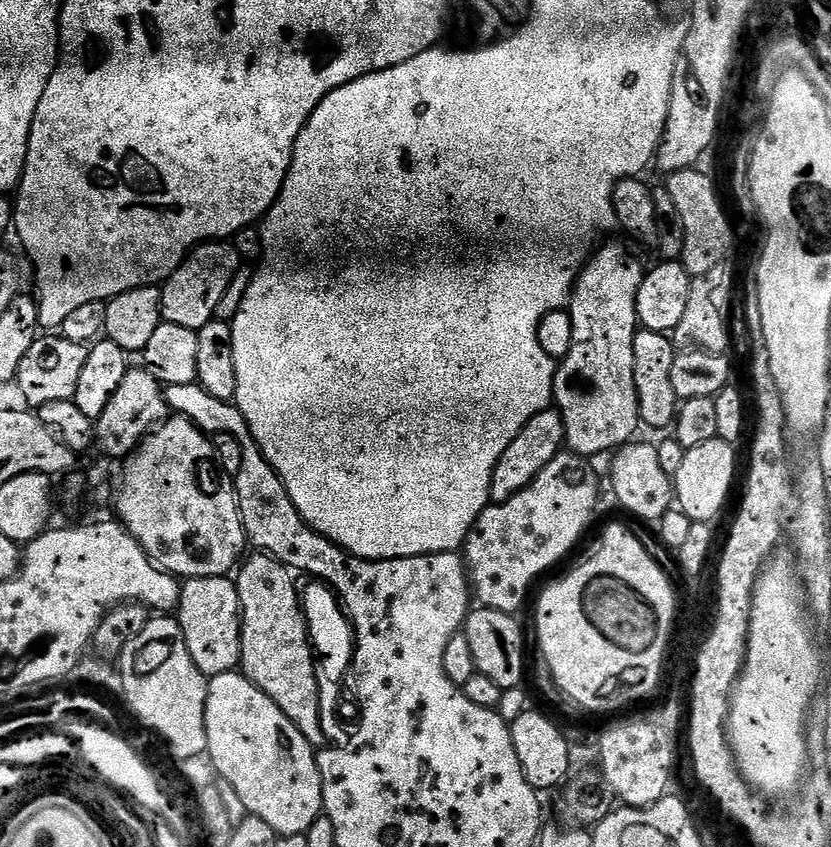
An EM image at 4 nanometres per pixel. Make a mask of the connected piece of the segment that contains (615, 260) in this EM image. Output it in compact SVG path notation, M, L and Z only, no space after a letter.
M608 244L605 248L597 247L594 255L585 264L580 277L576 280L576 286L572 290L572 299L570 301L570 311L572 313L572 325L574 326L574 342L570 350L565 354L562 363L556 370L556 381L554 382L554 404L561 416L564 418L564 438L567 447L578 456L593 458L599 452L611 453L621 446L629 443L636 432L636 428L641 427L640 423L640 403L636 393L636 383L634 382L634 338L638 331L638 321L636 318L636 295L644 281L645 265L640 265L630 253L624 248L619 248L616 244Z

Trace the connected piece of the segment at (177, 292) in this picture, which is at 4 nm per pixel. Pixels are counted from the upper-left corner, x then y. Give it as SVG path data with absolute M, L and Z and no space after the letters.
M205 242L192 249L174 270L172 277L160 288L160 315L163 323L186 326L199 332L202 326L215 320L218 302L226 294L242 259L228 242Z

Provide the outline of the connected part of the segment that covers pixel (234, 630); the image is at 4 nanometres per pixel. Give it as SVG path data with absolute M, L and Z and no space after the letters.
M193 576L180 585L180 629L194 666L206 678L240 668L240 599L235 579L228 576Z

